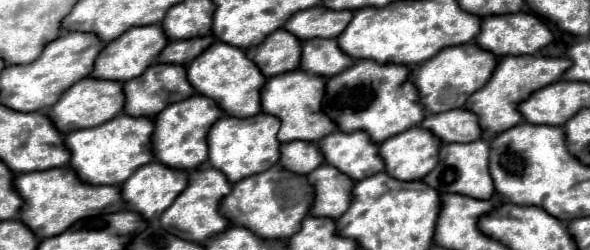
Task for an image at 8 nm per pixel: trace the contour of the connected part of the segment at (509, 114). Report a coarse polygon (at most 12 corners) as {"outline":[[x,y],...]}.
{"outline":[[502,58],[466,106],[482,138],[522,122],[520,102],[560,80],[568,58]]}

